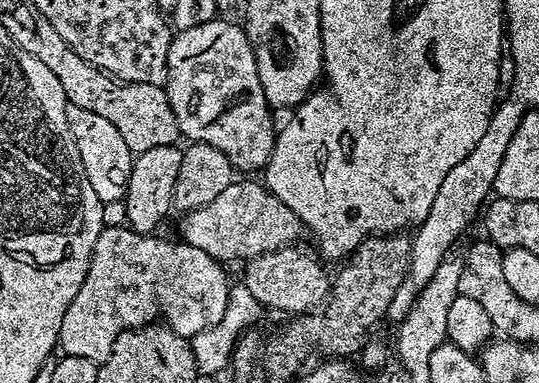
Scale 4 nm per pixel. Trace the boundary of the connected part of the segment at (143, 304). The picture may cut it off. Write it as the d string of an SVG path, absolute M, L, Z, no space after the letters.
M108 225L101 231L98 241L94 241L94 253L90 257L82 289L78 289L78 297L70 301L66 317L62 317L58 347L64 355L106 360L114 349L114 341L118 341L123 331L147 327L155 324L157 320L163 321L170 330L186 340L191 340L193 335L202 333L222 321L228 298L234 288L232 283L228 284L228 275L224 272L227 271L225 264L210 257L210 253L202 253L202 249L194 249L194 245L189 243L167 243L164 239L155 239L156 237L152 233L134 231L127 225Z

